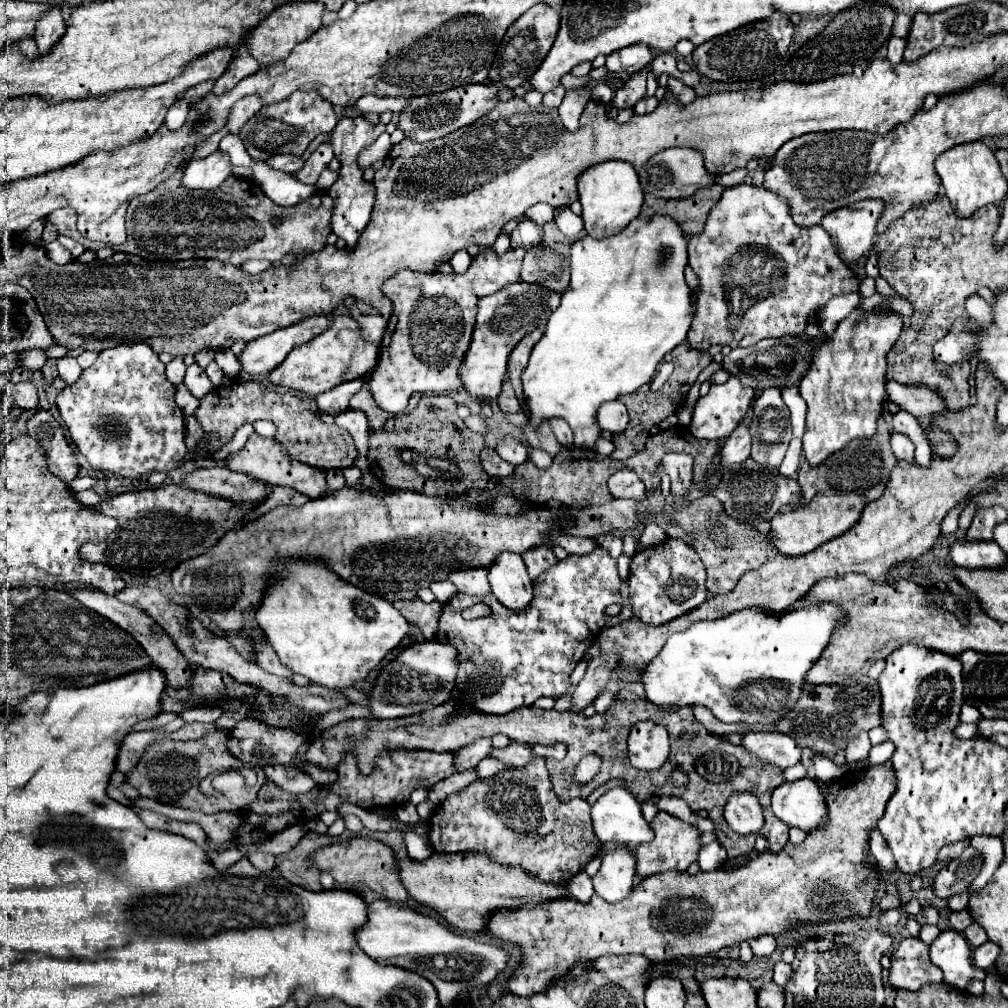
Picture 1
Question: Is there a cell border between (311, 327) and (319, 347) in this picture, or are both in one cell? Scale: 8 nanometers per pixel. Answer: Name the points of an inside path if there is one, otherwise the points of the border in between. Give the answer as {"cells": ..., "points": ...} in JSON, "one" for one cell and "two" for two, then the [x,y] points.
{"cells":"two","points":[[268,374],[275,370],[296,346],[310,342],[316,336],[331,328],[334,323],[333,317]]}

